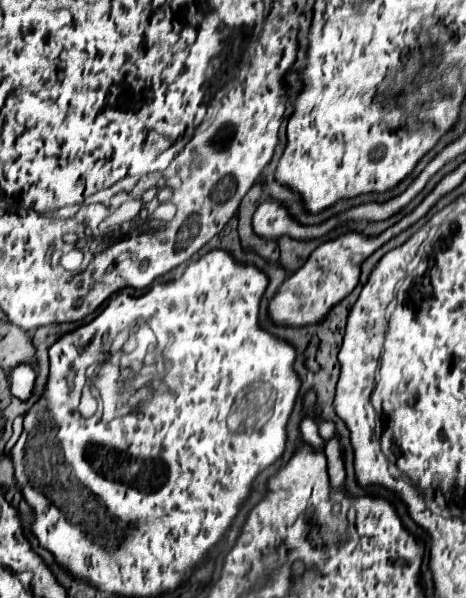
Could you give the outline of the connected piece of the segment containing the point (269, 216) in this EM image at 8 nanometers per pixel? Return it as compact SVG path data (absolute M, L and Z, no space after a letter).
M264 201L256 209L252 225L254 231L264 239L278 239L280 235L292 235L294 239L314 239L334 229L336 221L330 217L318 225L302 225L290 215L286 205L278 201Z

